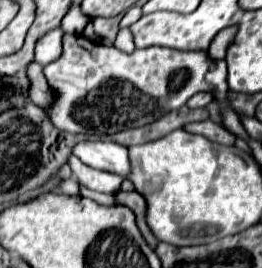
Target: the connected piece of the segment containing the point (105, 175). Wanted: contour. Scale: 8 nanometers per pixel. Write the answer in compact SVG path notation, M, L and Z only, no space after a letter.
M70 157L68 159L70 167L72 167L72 173L74 177L88 189L94 189L94 191L100 191L100 193L112 193L120 187L122 183L122 177L114 175L114 173L108 173L108 171L98 171L98 169L92 169L88 165L84 165L78 157Z

